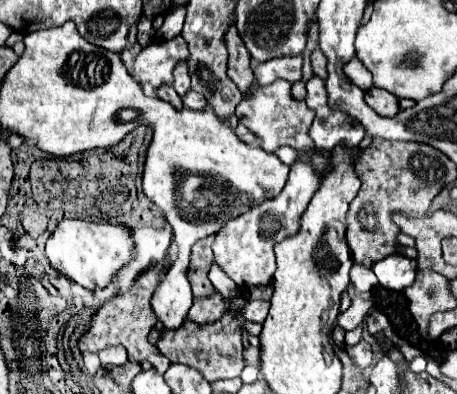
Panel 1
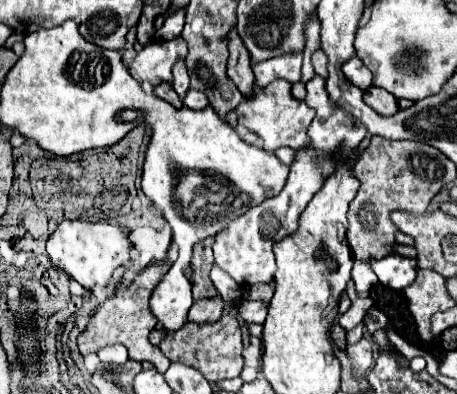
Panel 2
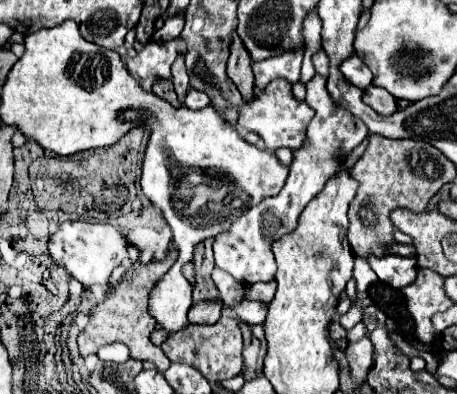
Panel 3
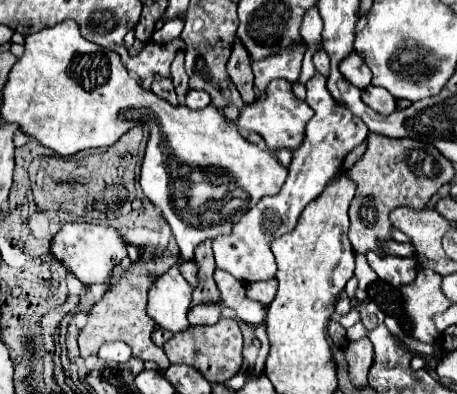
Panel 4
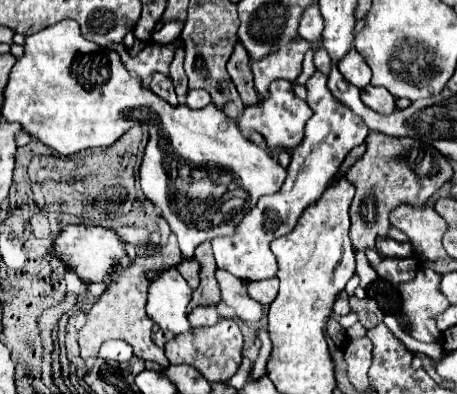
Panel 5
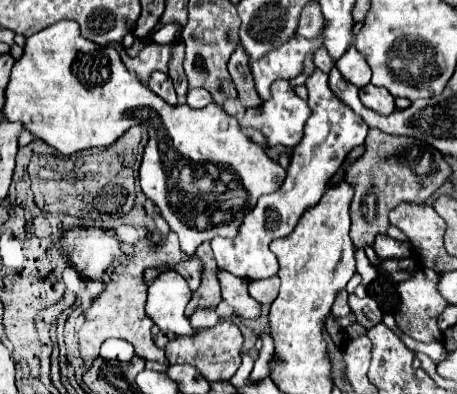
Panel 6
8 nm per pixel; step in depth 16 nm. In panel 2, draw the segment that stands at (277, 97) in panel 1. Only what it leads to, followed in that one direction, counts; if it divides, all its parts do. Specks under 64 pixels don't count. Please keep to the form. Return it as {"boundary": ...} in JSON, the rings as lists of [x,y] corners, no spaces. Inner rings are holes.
{"boundary":[[[274,80],[266,88],[254,86],[254,96],[250,100],[244,100],[236,110],[238,110],[238,124],[248,128],[250,132],[256,132],[264,140],[264,150],[268,152],[274,152],[280,146],[300,150],[308,144],[306,130],[314,118],[314,110],[308,108],[306,102],[300,102],[292,96],[292,84],[286,80]]]}

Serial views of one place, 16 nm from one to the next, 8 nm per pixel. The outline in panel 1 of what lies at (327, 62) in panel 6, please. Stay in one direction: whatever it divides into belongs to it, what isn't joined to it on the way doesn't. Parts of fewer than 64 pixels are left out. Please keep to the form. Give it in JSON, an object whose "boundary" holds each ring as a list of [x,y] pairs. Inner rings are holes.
{"boundary":[[[316,50],[314,54],[312,54],[312,68],[314,68],[314,74],[316,76],[320,76],[320,78],[324,78],[326,80],[326,76],[328,76],[328,72],[326,72],[326,56],[324,56],[324,52],[322,50]]]}

